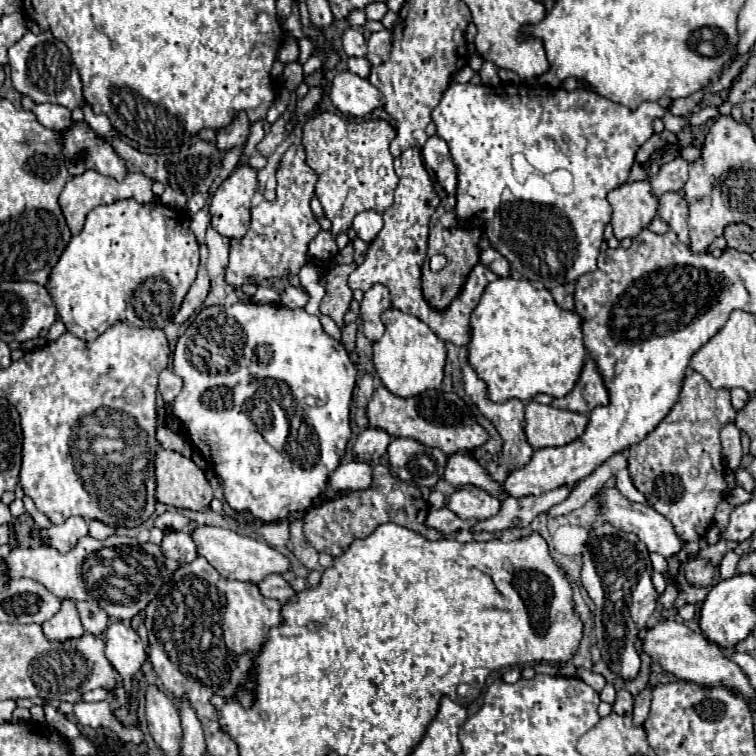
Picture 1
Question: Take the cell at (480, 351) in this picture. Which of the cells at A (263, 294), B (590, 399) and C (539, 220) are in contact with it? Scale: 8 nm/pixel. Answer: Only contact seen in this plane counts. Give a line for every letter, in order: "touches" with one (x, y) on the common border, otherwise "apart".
A: apart
B: touches (575, 384)
C: touches (534, 283)

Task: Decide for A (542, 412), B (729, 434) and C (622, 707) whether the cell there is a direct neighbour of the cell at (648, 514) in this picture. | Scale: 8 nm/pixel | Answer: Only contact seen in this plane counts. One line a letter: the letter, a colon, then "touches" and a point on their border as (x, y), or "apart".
A: apart
B: apart
C: apart

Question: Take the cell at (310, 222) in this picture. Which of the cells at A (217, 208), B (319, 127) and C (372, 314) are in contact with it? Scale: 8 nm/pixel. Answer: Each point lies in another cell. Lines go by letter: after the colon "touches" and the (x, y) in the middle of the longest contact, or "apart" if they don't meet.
A: touches (247, 228)
B: touches (309, 166)
C: apart

